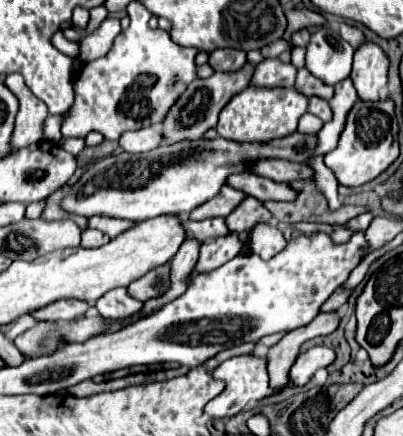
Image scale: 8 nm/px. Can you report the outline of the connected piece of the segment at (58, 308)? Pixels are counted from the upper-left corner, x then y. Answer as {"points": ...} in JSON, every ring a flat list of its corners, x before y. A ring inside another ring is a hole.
{"points":[[59,299,57,303,51,303,49,307,41,307,37,311,33,311,31,315,37,321,73,321,79,319,81,315,85,315,89,311,87,303,81,303,79,299]]}

